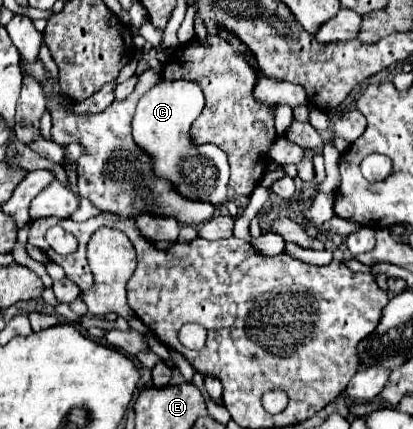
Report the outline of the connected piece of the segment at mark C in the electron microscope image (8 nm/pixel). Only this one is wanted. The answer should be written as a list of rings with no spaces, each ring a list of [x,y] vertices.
[[[161,78],[147,94],[141,96],[133,116],[133,140],[151,158],[157,178],[165,178],[187,200],[227,206],[229,162],[227,154],[215,144],[197,146],[191,140],[189,128],[203,110],[203,94],[195,82]]]

